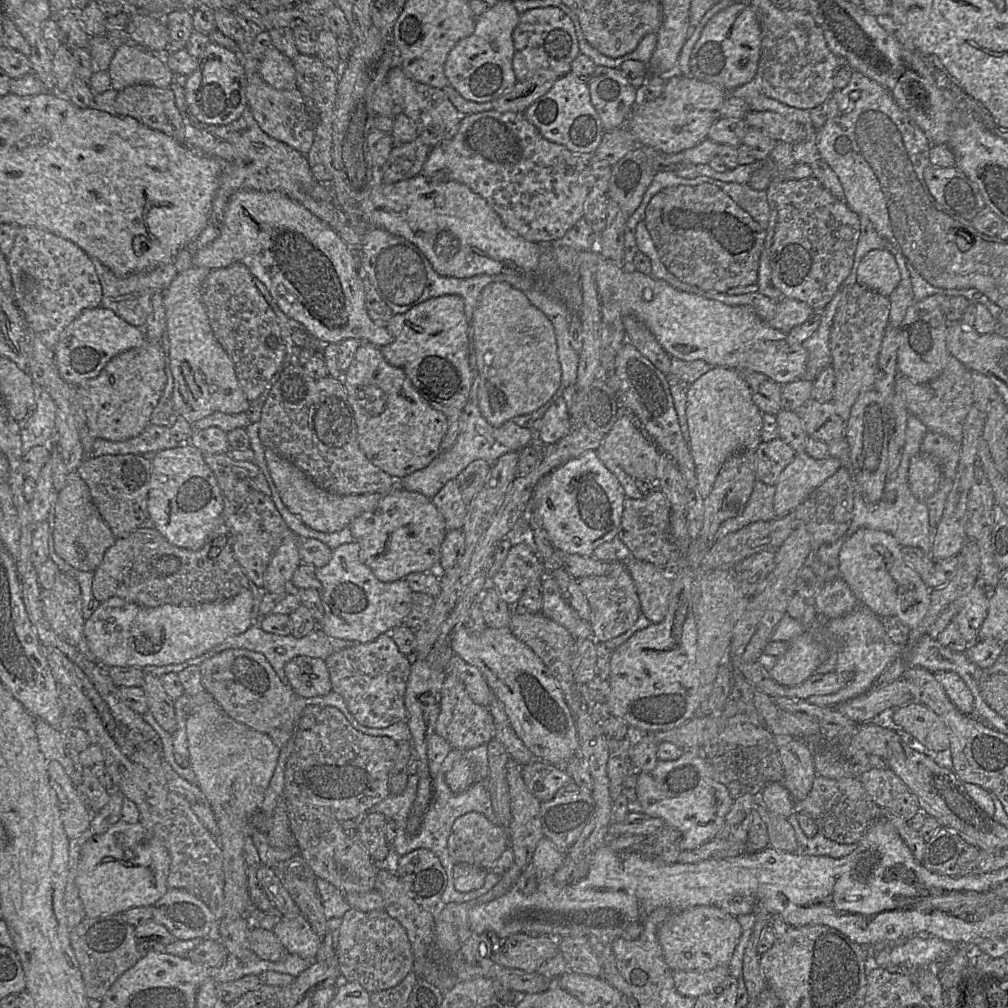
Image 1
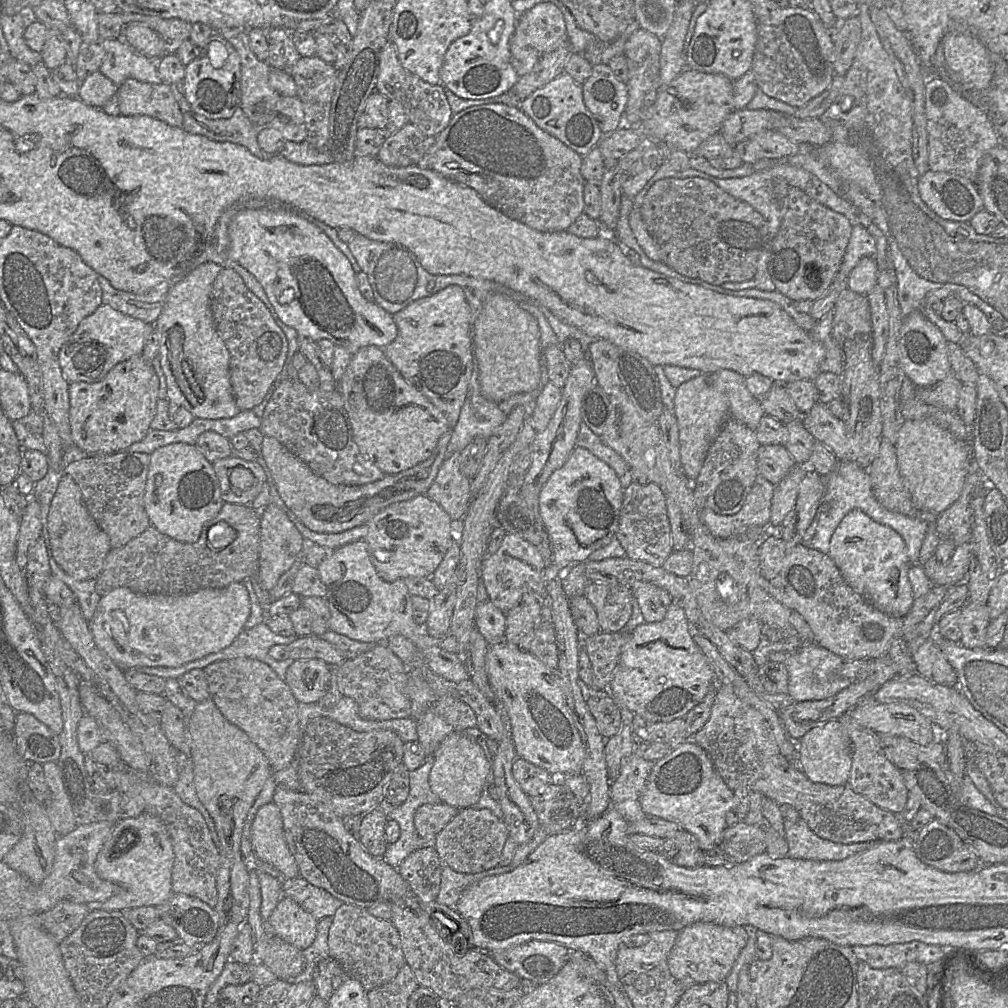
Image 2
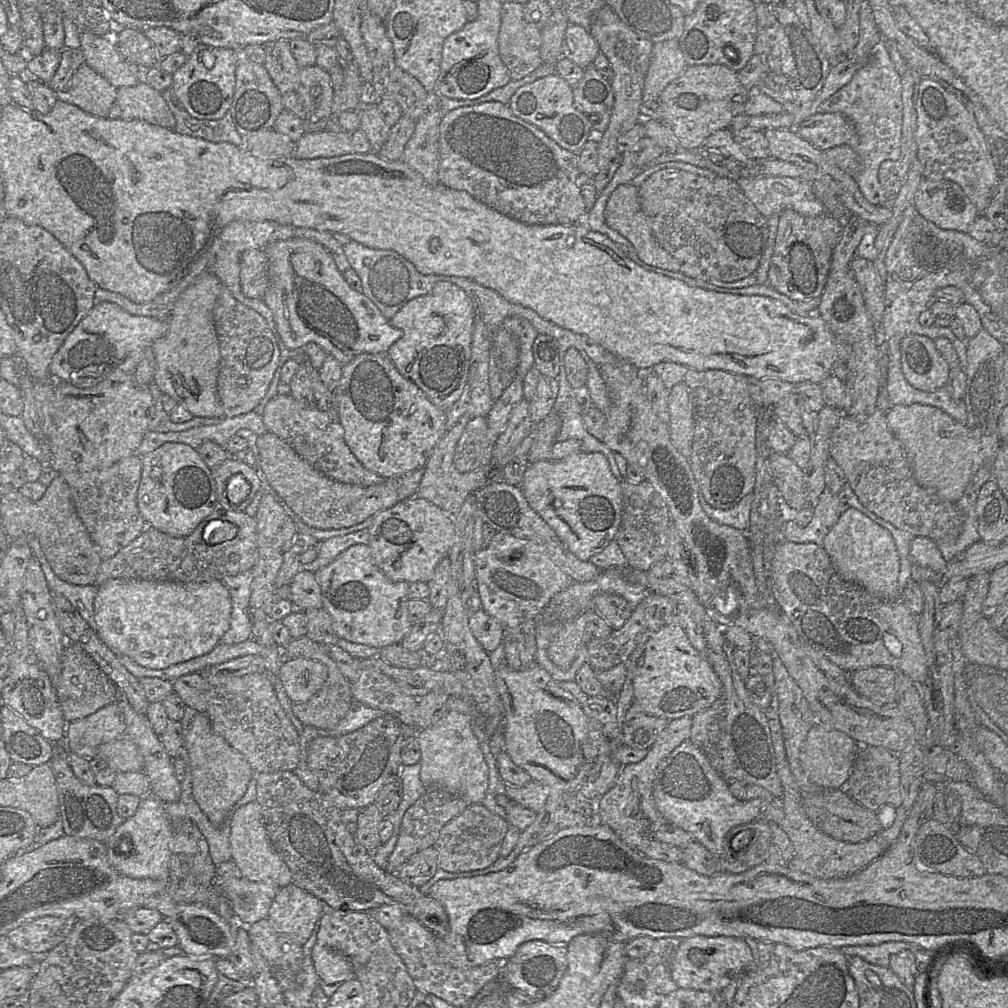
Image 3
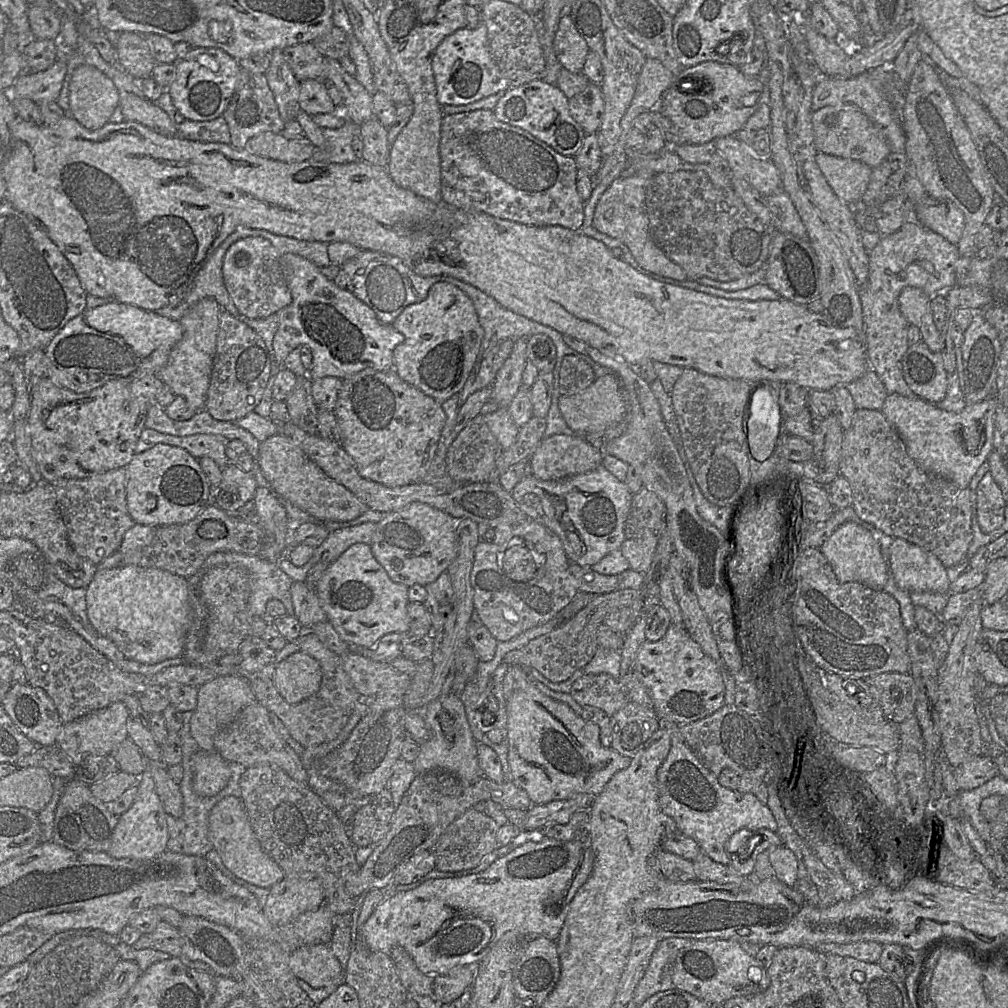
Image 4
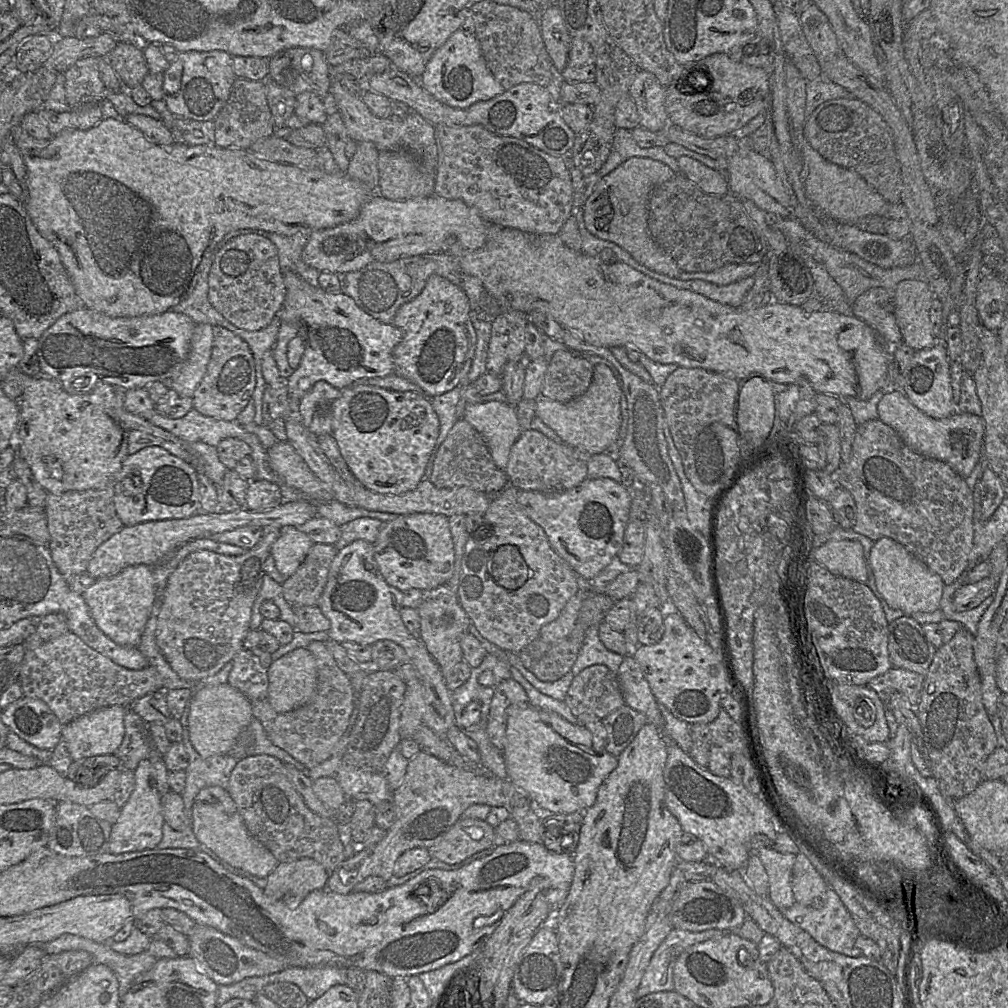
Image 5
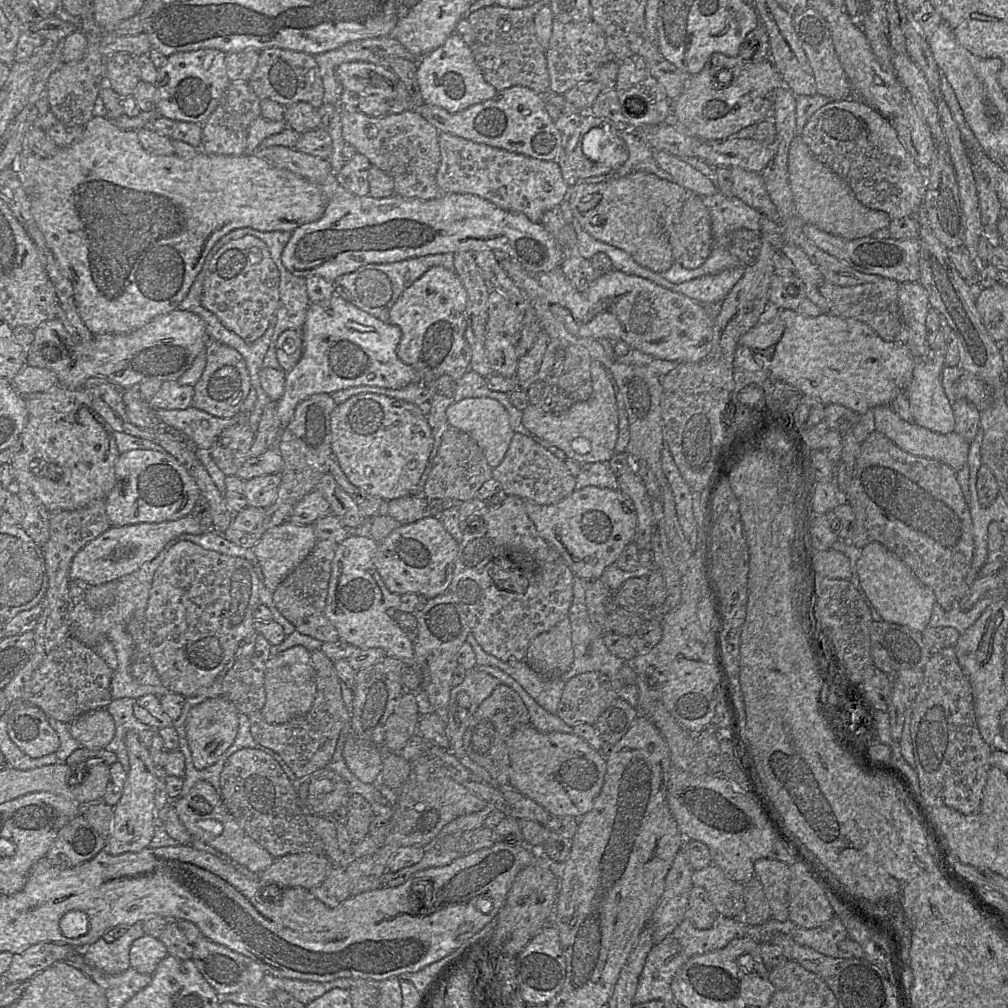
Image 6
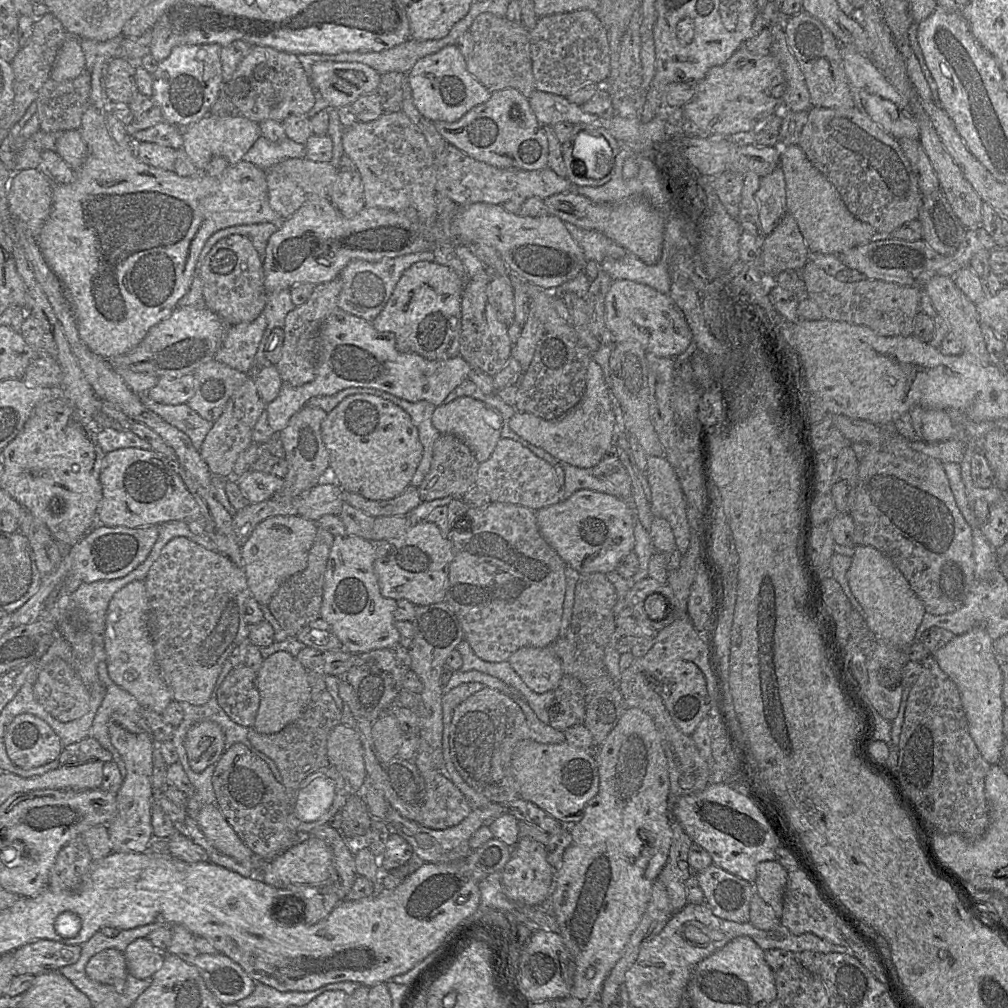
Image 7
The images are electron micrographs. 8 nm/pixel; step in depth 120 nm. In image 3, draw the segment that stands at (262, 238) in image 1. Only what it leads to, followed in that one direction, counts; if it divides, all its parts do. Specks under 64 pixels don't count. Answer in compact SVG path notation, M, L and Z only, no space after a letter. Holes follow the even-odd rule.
M293 238L272 242L265 252L269 285L263 300L274 315L277 335L289 350L303 349L313 342L345 366L363 353L386 354L403 336L363 293L348 285L332 255L321 244Z

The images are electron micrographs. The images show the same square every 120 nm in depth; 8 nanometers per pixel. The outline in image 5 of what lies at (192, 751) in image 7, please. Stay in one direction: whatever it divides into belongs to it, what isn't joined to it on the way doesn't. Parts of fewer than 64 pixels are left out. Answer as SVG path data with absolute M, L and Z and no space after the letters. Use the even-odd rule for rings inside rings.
M227 682L217 685L201 685L194 690L188 716L189 739L202 758L227 754L251 720L252 702Z

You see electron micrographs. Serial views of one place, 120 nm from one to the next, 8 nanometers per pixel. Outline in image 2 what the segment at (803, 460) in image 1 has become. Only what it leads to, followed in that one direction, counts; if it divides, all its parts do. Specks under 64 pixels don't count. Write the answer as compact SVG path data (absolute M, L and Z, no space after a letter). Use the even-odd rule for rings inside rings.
M796 463L792 471L776 485L771 503L770 523L773 527L780 528L794 508L800 483L808 471L810 471L809 465Z

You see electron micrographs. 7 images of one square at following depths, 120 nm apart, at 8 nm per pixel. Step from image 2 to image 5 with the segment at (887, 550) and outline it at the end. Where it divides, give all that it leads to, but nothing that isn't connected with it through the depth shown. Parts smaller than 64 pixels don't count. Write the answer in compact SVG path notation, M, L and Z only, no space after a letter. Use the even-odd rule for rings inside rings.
M828 540L814 549L813 559L836 576L867 583L863 546L858 541Z

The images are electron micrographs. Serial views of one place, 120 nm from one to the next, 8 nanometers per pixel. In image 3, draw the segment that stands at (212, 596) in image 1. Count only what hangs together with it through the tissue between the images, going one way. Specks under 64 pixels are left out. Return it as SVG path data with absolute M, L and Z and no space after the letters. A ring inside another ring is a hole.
M217 503L213 511L186 536L174 537L163 533L152 526L147 526L144 531L130 542L127 546L119 550L114 556L101 562L94 582L96 587L105 581L113 578L123 579L144 579L154 581L176 581L176 582L203 582L211 580L221 580L226 576L236 576L245 571L252 571L257 560L257 521L253 516L249 516L245 511L225 508ZM221 519L233 523L237 528L236 536L218 544L207 544L202 536L205 525L213 520Z

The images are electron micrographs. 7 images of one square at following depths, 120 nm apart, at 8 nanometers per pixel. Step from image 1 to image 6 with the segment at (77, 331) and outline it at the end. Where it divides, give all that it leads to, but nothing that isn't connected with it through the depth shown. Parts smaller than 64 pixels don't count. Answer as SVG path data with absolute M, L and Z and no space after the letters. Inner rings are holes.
M180 309L157 316L140 329L128 334L107 333L82 341L76 334L72 335L59 319L43 321L33 334L34 339L26 350L26 365L51 370L56 374L59 385L67 389L81 388L92 377L105 378L121 389L138 388L146 380L177 381L190 368L195 358L206 350L208 344L203 319L193 312Z

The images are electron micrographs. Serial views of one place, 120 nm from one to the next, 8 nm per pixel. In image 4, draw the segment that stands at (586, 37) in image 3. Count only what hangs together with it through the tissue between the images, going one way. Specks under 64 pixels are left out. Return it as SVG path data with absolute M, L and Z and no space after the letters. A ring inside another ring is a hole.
M569 15L560 19L553 38L553 47L562 67L572 73L582 72L590 49Z

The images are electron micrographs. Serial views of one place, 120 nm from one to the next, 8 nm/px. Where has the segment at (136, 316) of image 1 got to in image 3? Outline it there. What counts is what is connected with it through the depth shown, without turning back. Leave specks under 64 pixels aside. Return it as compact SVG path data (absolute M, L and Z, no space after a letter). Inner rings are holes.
M181 280L172 289L157 295L153 300L147 303L135 303L118 293L97 287L94 295L94 305L101 302L112 302L132 315L168 321L174 308L171 302L180 291L180 283Z

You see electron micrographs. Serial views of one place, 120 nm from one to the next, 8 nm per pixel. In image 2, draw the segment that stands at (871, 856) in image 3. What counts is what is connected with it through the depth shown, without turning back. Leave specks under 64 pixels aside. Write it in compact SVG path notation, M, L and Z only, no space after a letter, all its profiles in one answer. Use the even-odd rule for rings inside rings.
M802 819L785 820L785 838L788 842L787 856L796 859L838 861L862 852L873 842L843 844L824 839L814 833Z

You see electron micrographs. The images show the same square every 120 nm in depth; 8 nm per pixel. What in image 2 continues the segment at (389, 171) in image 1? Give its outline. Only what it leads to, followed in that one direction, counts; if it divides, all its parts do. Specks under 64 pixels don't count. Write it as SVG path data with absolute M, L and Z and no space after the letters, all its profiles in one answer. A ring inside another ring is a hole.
M408 122L394 134L386 135L377 158L392 167L418 165L427 147L427 137Z

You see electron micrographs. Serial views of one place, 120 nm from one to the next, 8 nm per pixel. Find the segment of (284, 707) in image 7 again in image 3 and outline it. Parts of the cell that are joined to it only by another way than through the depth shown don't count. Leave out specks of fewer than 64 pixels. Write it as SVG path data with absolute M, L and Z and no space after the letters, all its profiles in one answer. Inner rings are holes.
M304 657L284 661L277 673L287 696L293 703L308 701L327 679L326 666Z

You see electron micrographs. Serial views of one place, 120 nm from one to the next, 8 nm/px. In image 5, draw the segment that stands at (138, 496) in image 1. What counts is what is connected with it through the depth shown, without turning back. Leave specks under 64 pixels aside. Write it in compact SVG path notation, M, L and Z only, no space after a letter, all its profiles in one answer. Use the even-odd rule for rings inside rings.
M114 483L103 489L67 491L61 494L46 491L45 512L51 558L66 581L86 572L89 560L98 546L124 526L115 510Z

